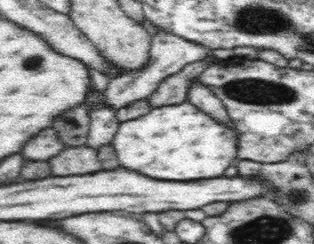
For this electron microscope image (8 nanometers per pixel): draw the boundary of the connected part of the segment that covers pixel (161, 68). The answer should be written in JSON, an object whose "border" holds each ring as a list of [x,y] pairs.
{"border":[[[158,29],[156,33],[150,35],[149,58],[144,69],[136,73],[110,78],[105,89],[105,102],[112,109],[120,109],[128,103],[134,103],[138,99],[147,99],[156,91],[158,83],[167,76],[173,75],[180,71],[184,65],[194,63],[212,56],[212,50],[205,45],[196,44],[195,41],[184,40],[183,37],[176,36],[175,33],[166,32],[164,29]]]}

